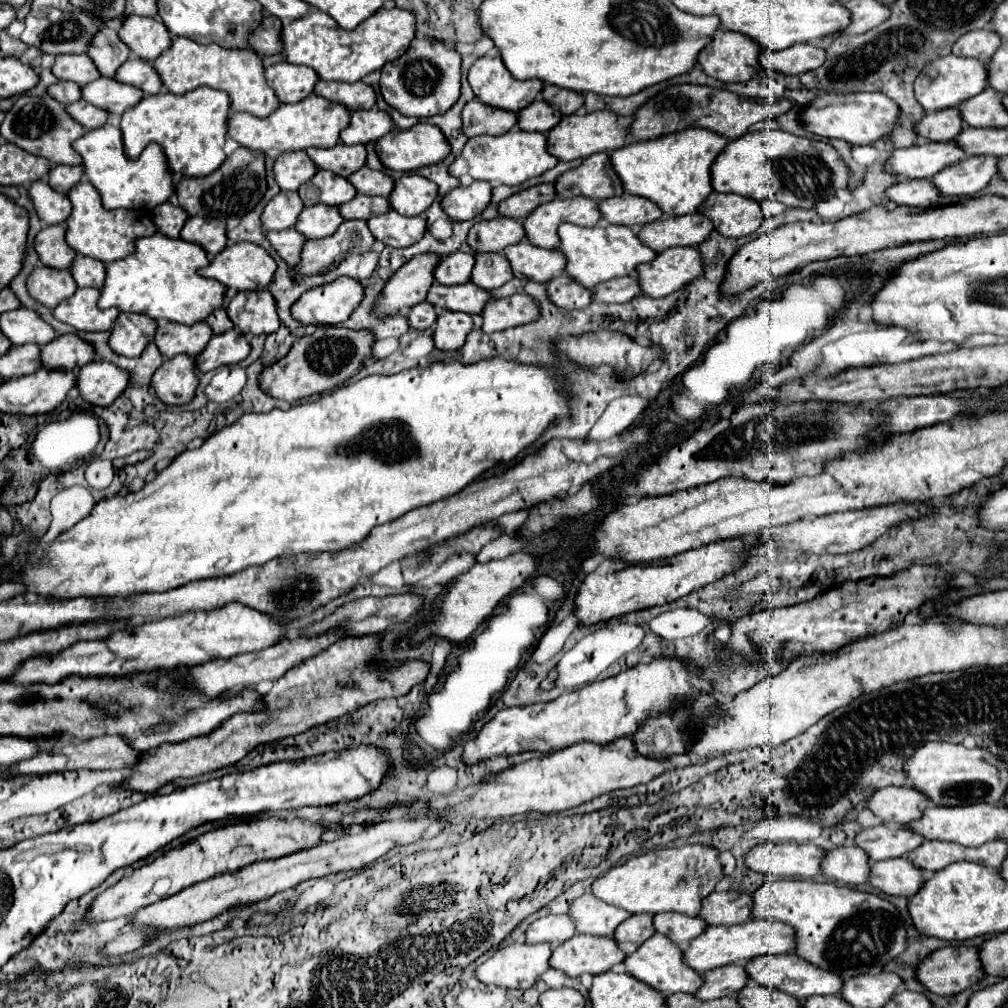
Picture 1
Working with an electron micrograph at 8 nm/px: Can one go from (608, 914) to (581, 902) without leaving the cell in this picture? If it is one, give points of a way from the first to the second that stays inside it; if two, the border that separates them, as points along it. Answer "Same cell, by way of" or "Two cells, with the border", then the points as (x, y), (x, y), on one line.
Same cell, by way of (590, 915)

